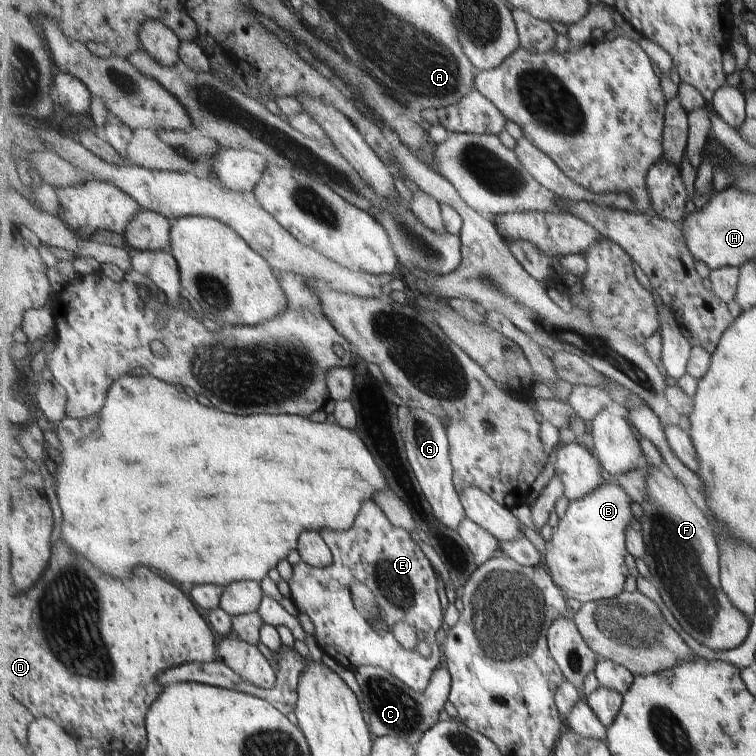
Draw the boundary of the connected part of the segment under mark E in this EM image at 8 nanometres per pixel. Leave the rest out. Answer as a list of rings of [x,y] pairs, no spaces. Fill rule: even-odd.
[[[373,499],[366,500],[354,526],[348,531],[324,529],[319,533],[324,537],[324,541],[334,554],[333,564],[321,568],[311,566],[301,560],[293,567],[293,576],[288,582],[291,590],[290,600],[299,612],[305,613],[311,618],[315,626],[314,636],[319,647],[329,657],[350,671],[355,672],[356,668],[363,665],[381,667],[394,674],[414,691],[425,693],[435,672],[437,672],[436,668],[441,664],[441,658],[443,658],[441,650],[435,642],[435,636],[441,628],[445,629],[443,622],[445,610],[443,610],[443,602],[441,602],[441,596],[437,590],[437,574],[431,566],[429,558],[425,556],[421,546],[411,537],[412,534],[409,534],[409,531],[403,527],[395,526]],[[360,578],[373,589],[377,597],[378,605],[386,619],[387,628],[384,630],[373,628],[367,622],[367,618],[357,610],[357,606],[351,598],[351,584]],[[397,622],[403,622],[417,632],[419,645],[414,649],[405,648],[401,642],[397,642],[397,638],[391,633],[389,626],[397,624]]]

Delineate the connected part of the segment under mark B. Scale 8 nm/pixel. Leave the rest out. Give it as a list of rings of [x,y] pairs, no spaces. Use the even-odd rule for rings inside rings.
[[[611,479],[585,498],[569,502],[560,523],[552,529],[551,538],[546,545],[547,552],[543,556],[543,564],[552,574],[559,588],[563,589],[566,598],[576,598],[585,604],[618,597],[625,590],[625,582],[629,576],[626,532],[635,519],[631,510],[631,500],[632,498],[619,482]]]

